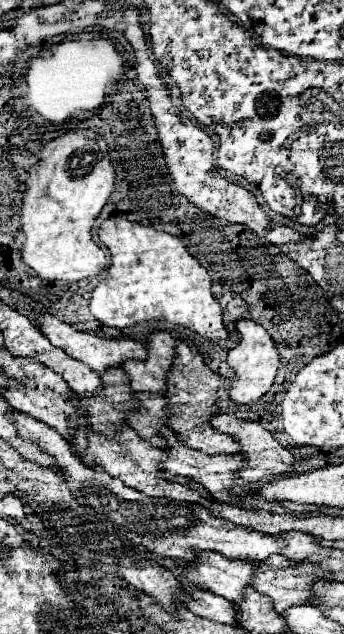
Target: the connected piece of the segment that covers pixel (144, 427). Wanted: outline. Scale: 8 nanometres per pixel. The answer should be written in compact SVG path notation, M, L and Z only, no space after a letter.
M136 393L136 401L140 401L144 413L132 413L132 417L128 417L128 425L138 433L140 439L148 441L154 447L164 449L166 441L156 433L156 429L160 425L166 425L166 401L164 395L156 395L156 393Z

